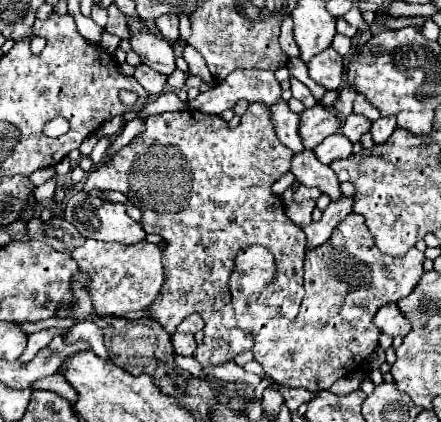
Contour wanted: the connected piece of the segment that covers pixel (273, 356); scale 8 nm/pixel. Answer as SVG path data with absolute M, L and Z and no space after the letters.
M351 212L323 246L307 252L305 296L301 310L293 320L289 320L287 314L281 314L281 304L267 304L267 286L259 302L245 302L243 296L235 292L245 276L237 274L229 278L235 324L253 334L253 354L265 374L283 386L305 388L317 394L319 390L331 388L335 380L363 370L377 350L381 336L381 330L373 324L373 316L381 306L399 302L405 294L413 292L425 272L423 260L425 254L417 248L397 258L383 254L377 250L375 238L365 226L365 218Z

